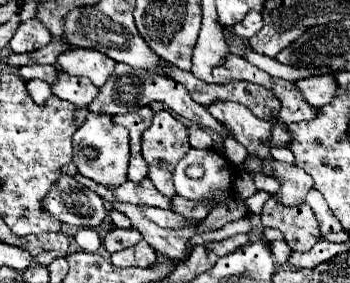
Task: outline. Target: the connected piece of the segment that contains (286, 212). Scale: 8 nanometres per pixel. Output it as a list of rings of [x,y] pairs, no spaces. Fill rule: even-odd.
[[[270,197],[262,209],[262,225],[282,231],[292,251],[308,251],[320,239],[318,221],[310,205],[304,203],[286,207],[276,197]]]

